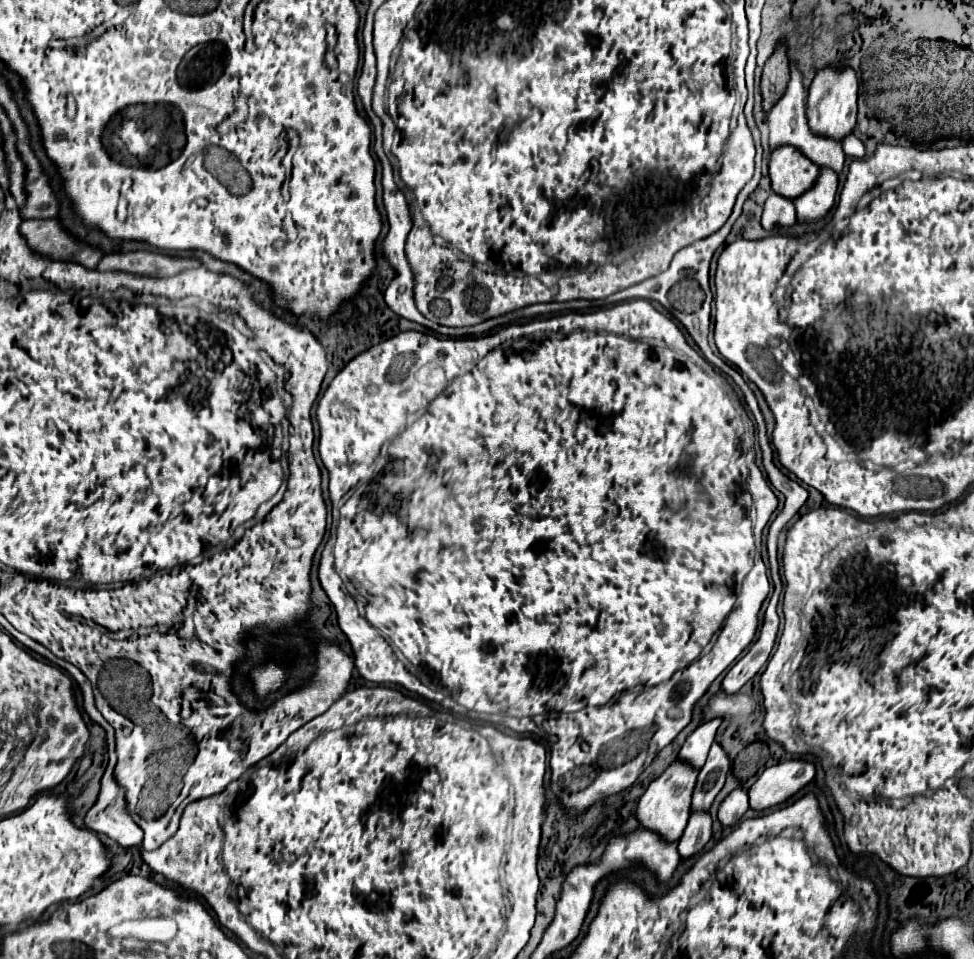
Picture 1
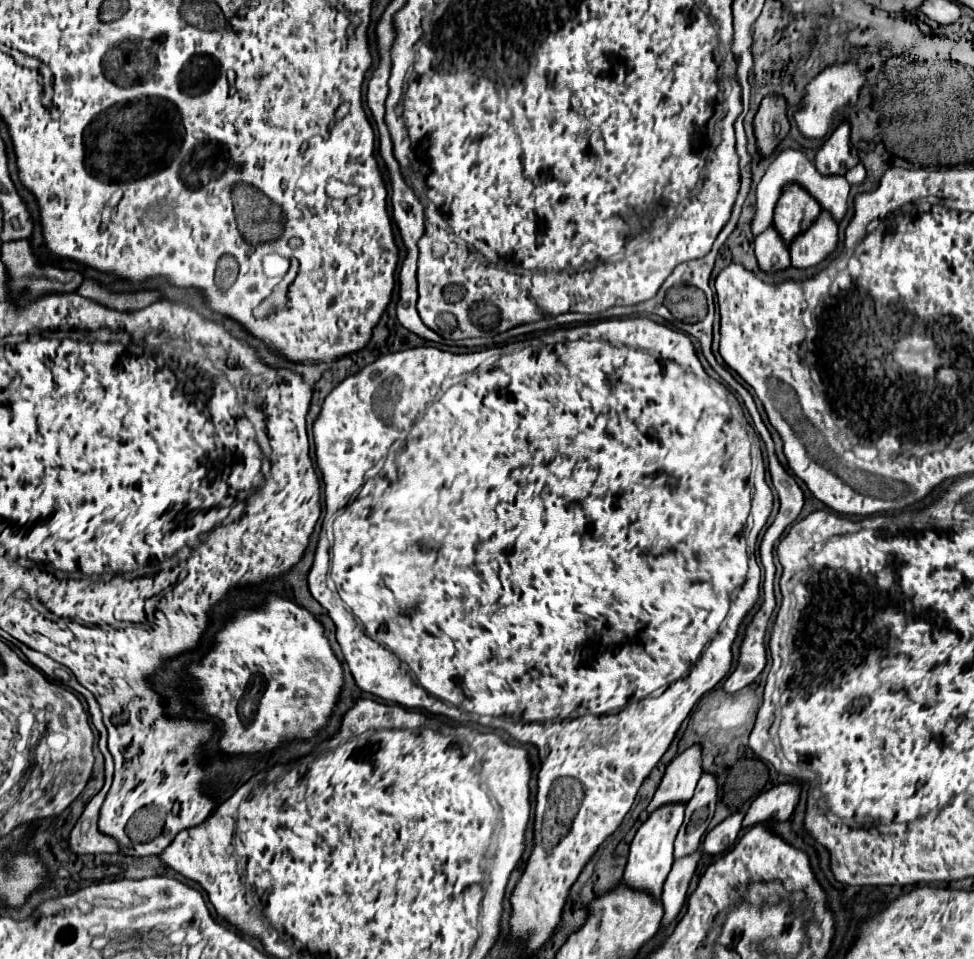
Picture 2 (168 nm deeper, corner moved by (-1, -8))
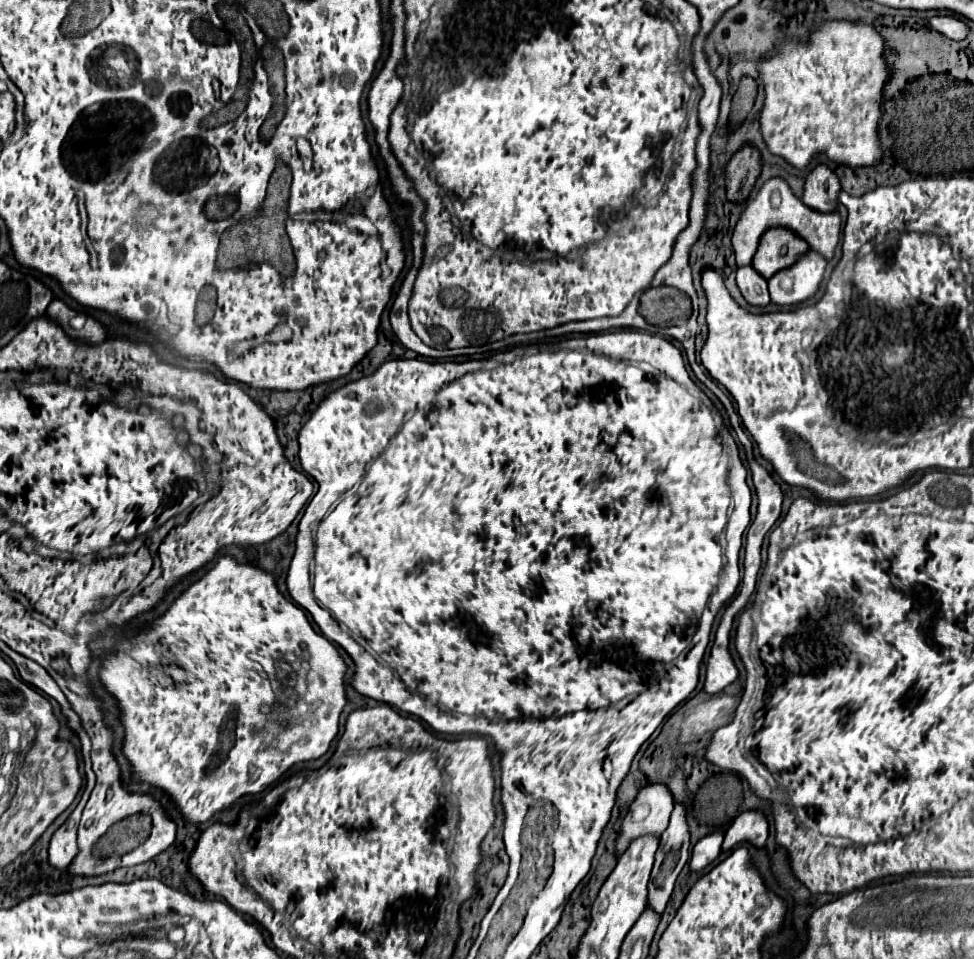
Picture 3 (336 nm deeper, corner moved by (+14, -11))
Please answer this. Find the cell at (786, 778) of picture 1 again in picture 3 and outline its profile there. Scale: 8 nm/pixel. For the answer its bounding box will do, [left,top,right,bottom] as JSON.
[722,811,768,851]

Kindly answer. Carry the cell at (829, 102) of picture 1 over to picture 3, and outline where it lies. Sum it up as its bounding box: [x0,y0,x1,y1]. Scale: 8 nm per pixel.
[802,165,840,213]

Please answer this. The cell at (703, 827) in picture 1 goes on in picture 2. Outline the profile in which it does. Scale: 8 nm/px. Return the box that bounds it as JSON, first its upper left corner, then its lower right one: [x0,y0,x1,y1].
[661,850,701,926]

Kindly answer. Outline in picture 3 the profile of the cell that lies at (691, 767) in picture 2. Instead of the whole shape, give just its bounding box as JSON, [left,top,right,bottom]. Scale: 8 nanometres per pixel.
[616,785,674,857]

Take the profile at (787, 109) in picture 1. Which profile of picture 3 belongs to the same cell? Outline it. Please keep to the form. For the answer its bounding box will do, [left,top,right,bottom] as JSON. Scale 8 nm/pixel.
[732,179,840,267]

